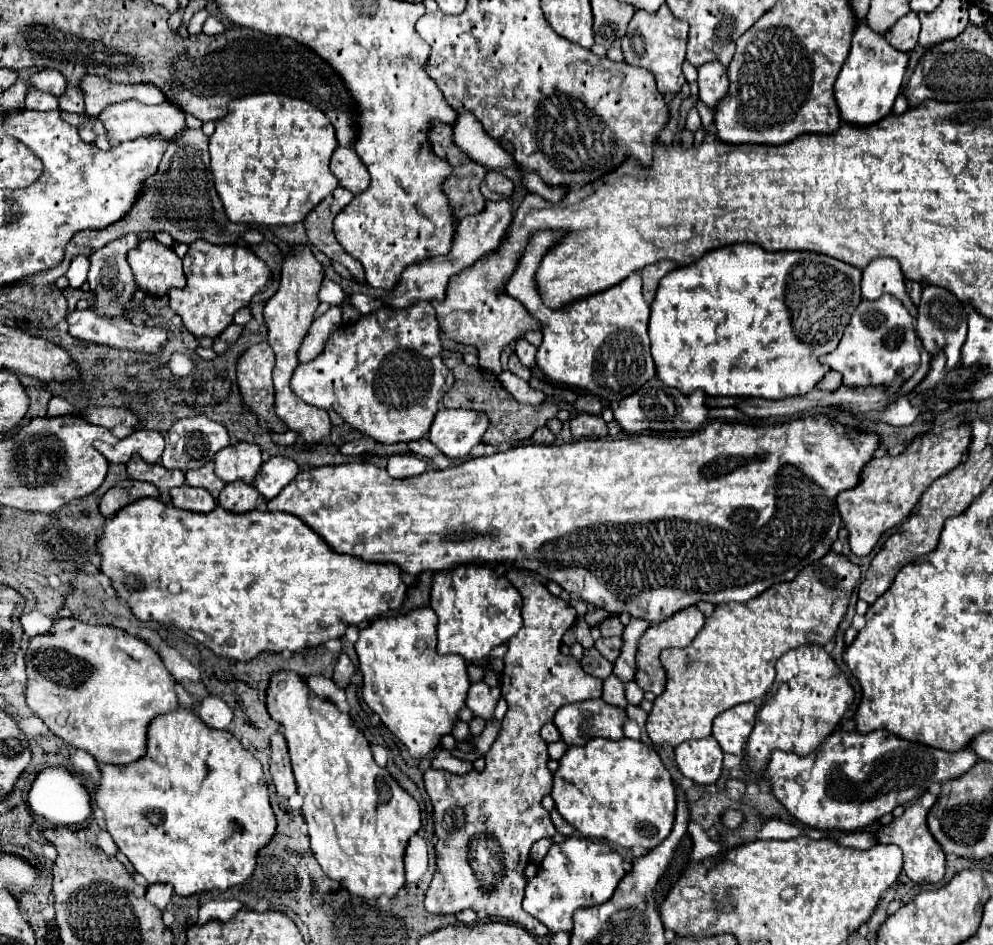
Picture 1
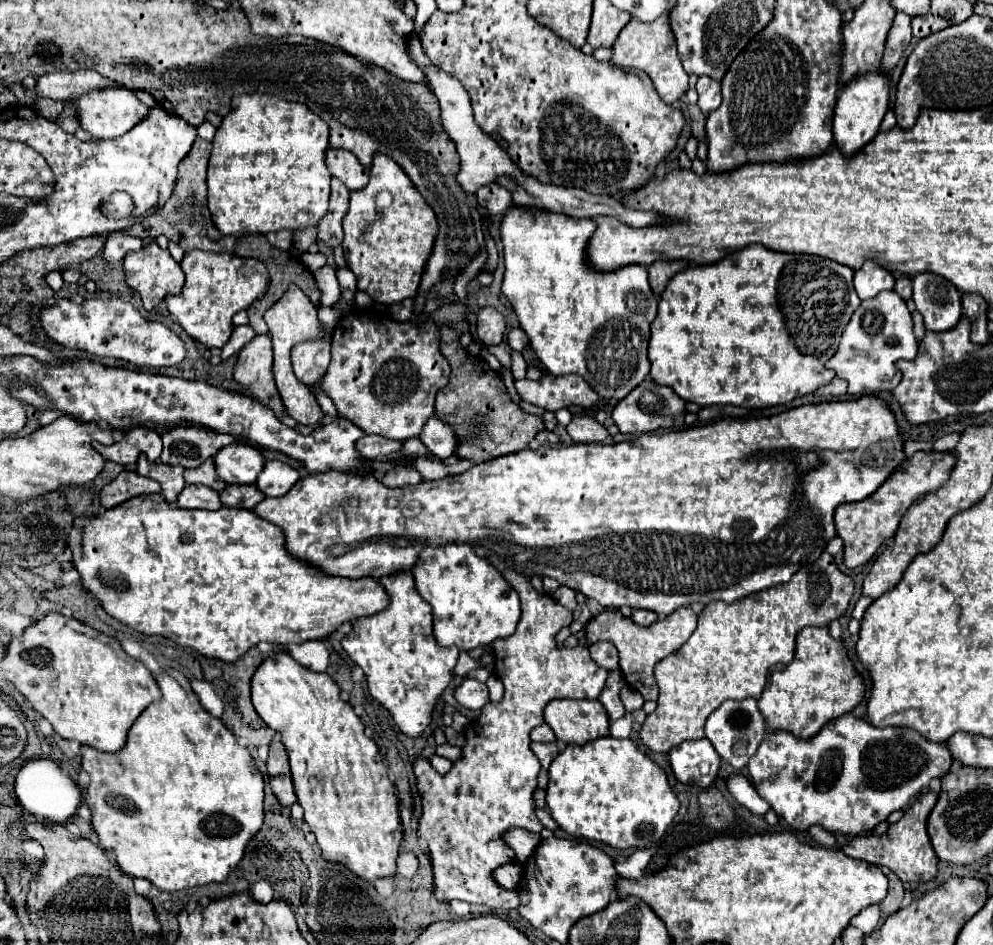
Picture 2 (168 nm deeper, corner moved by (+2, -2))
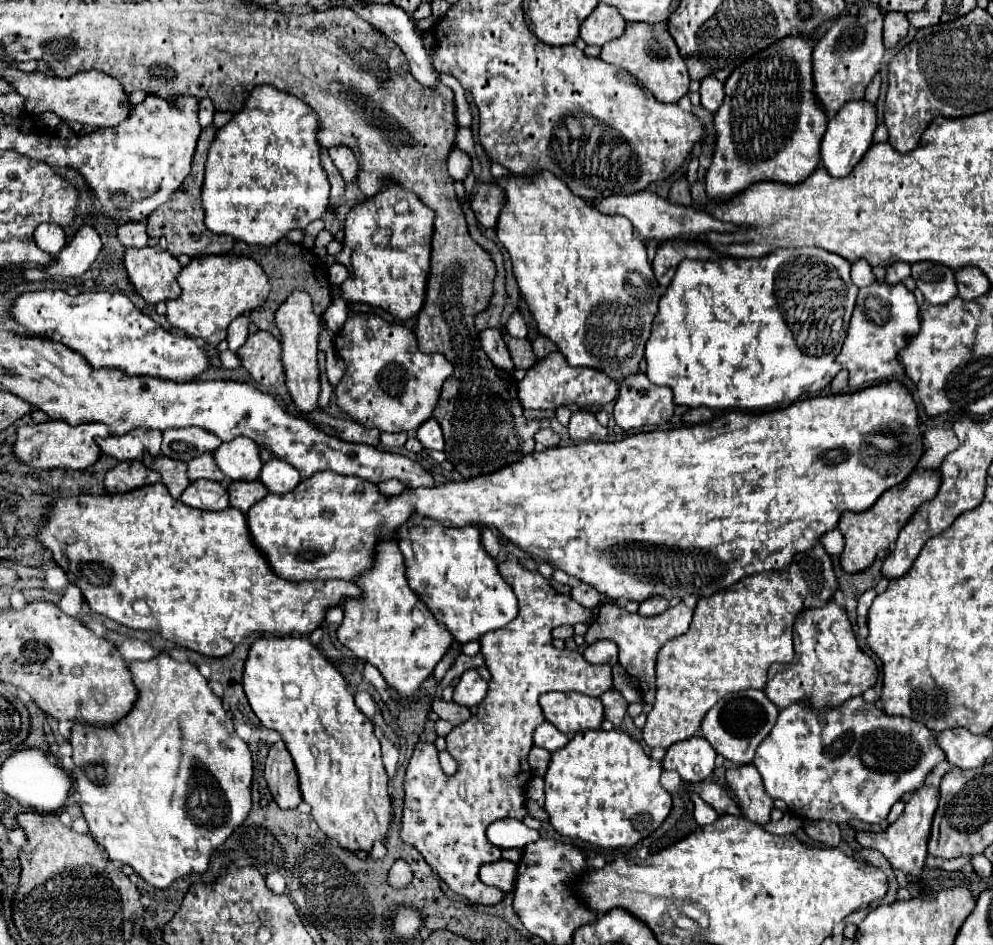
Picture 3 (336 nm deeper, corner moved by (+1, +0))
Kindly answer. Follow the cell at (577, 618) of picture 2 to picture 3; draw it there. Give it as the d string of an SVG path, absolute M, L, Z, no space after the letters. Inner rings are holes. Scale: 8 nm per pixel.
M578 582L572 586L570 596L580 602L584 608L596 608L602 602L602 594L598 590L594 590L590 584L586 582Z

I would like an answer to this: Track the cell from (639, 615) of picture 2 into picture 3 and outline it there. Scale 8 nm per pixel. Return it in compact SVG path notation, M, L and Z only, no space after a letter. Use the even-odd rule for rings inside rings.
M648 598L646 602L640 602L638 614L642 614L642 616L656 616L656 614L662 614L668 606L670 606L670 602L666 602L664 598Z

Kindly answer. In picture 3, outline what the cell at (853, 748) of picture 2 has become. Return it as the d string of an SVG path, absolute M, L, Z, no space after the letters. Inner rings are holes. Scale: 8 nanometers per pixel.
M862 696L848 698L834 708L812 708L808 700L782 708L776 726L754 756L766 794L774 800L784 800L798 818L832 822L862 820L868 824L886 820L892 804L906 792L918 790L932 768L942 760L944 752L938 748L936 736L922 722L904 716L886 716L886 712Z

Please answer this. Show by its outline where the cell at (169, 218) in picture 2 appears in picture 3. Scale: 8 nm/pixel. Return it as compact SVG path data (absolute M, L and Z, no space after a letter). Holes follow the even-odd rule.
M208 126L202 130L200 140L198 140L198 148L192 160L192 172L186 178L188 188L182 188L178 192L174 192L174 196L170 198L170 202L162 204L158 210L154 210L154 214L150 214L150 218L146 218L148 224L148 236L150 238L166 238L168 242L168 252L172 256L180 256L180 254L188 254L190 258L200 258L212 252L218 254L226 254L232 250L232 238L230 236L214 236L206 226L204 226L204 210L202 210L202 200L200 200L200 188L204 182L204 164L206 164L206 154L208 148L212 144L216 136L216 126Z

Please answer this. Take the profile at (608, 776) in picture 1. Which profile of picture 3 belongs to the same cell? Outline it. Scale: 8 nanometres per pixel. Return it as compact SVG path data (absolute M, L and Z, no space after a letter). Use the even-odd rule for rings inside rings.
M588 730L588 732L576 732L570 742L552 752L548 772L544 776L544 794L546 804L544 810L550 816L552 828L566 838L592 842L600 848L630 848L638 844L642 838L652 834L670 814L672 798L660 784L662 766L660 762L646 756L642 746L632 740L622 730Z

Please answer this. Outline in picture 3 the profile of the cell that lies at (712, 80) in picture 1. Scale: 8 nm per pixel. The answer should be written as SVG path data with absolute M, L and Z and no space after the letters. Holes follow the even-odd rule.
M704 78L700 82L700 96L702 96L702 106L710 112L716 112L722 106L724 100L724 84L718 82L716 78Z

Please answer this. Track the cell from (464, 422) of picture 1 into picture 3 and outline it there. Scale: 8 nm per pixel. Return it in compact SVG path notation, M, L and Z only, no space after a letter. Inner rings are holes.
M428 418L418 430L416 430L416 438L422 442L424 448L428 450L444 450L444 436L442 436L442 428L434 418Z

